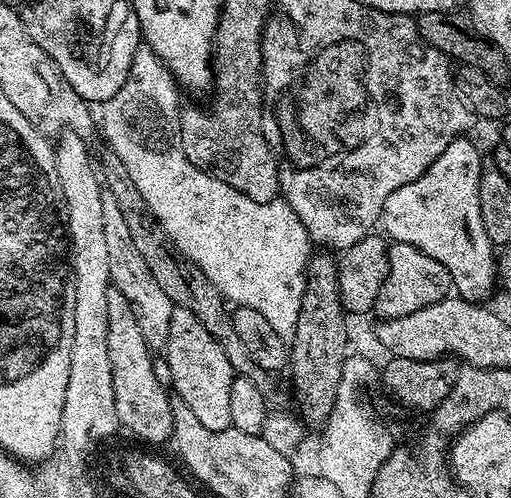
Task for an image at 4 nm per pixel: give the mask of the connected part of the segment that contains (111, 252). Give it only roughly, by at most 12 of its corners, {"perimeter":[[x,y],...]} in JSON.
{"perimeter":[[102,191],[111,284],[143,342],[167,346],[173,303],[151,278],[115,197]]}

